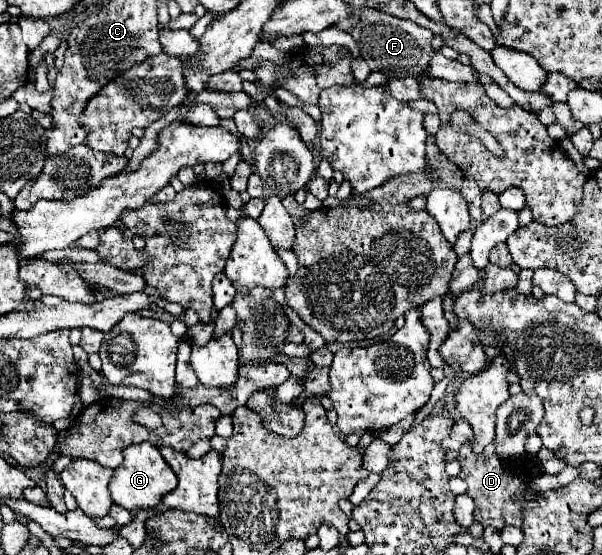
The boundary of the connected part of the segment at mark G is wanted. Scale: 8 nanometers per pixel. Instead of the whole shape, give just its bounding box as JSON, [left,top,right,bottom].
[109,442,177,510]

